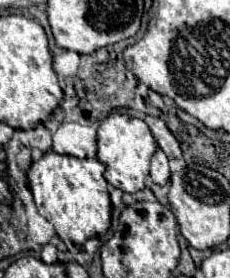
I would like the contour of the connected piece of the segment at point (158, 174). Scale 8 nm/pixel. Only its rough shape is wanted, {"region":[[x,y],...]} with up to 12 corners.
{"region":[[162,149],[152,157],[150,177],[158,185],[170,179],[168,157]]}

